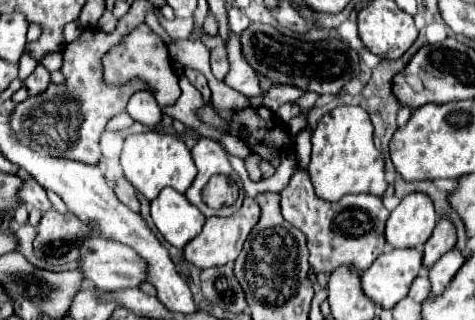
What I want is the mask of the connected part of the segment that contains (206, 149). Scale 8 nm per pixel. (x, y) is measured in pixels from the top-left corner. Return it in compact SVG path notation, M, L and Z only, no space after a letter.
M208 138L198 140L196 146L192 148L192 158L194 158L194 164L196 164L196 168L198 168L198 176L196 176L196 180L192 182L192 186L186 190L188 202L192 202L196 208L200 208L200 212L202 212L204 216L222 214L220 210L208 208L208 206L202 202L202 188L206 186L206 182L208 182L210 176L214 176L214 174L232 176L234 180L238 180L238 174L230 168L230 162L226 160L220 144L216 144L214 140L208 140Z

